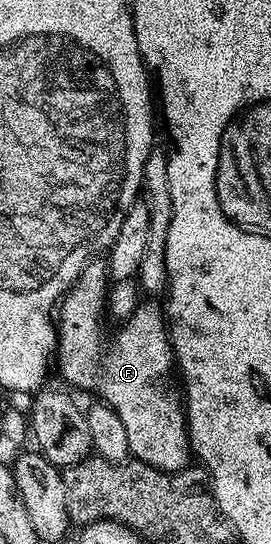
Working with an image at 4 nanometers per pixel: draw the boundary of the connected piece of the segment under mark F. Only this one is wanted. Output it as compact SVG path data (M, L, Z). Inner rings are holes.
M97 257L82 269L82 273L72 283L72 288L65 293L63 299L58 304L58 330L56 333L56 353L54 356L55 370L60 370L60 375L72 387L85 387L86 390L100 391L99 398L107 403L109 407L114 409L114 413L118 413L118 417L122 417L122 426L126 429L126 438L130 440L130 452L139 462L150 465L159 471L182 471L189 466L188 459L190 460L190 448L188 446L188 416L181 392L172 384L172 379L168 374L173 374L174 371L174 356L172 354L172 343L168 339L169 328L166 326L166 315L156 303L141 302L136 311L133 312L128 319L123 320L120 332L116 335L116 344L109 349L104 355L104 319L106 320L106 296L110 288L110 276L108 273L107 262L103 258Z

